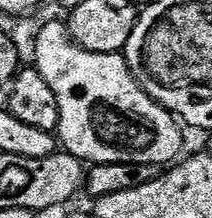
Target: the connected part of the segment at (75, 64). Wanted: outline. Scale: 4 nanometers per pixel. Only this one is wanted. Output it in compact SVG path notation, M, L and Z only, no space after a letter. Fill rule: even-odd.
M51 20L35 36L33 66L39 71L41 78L49 82L49 90L53 90L57 98L57 140L62 151L73 154L91 166L109 162L167 166L180 159L184 132L180 121L135 81L127 65L126 55L117 52L91 52L82 48L71 37L71 29L64 21L62 24L59 20Z

